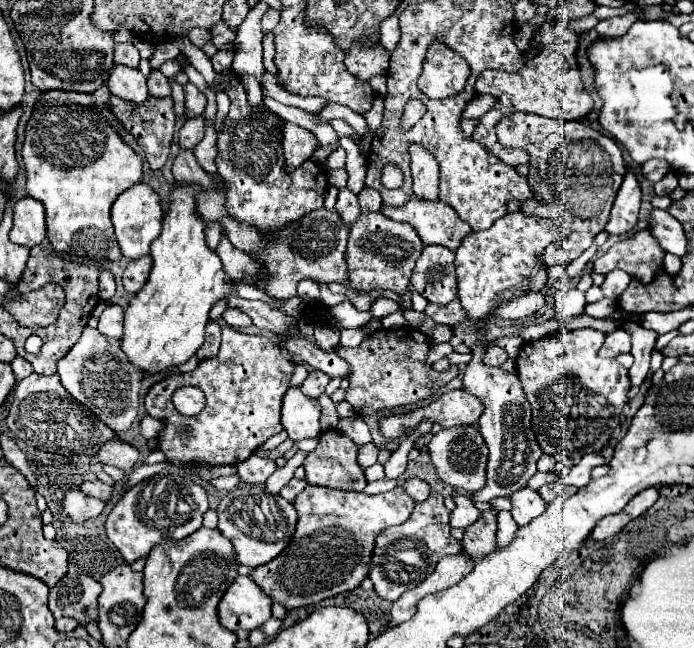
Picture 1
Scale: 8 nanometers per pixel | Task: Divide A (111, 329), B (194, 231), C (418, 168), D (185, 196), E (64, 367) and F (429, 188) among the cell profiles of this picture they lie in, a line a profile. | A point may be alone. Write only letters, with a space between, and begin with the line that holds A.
A
B D
C F
E

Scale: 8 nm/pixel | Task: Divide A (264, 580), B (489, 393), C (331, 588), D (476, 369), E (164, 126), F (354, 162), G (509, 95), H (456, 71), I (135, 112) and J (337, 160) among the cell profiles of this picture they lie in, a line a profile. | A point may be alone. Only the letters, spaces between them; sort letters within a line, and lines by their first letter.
A C
B D
E I
F
G
H
J

